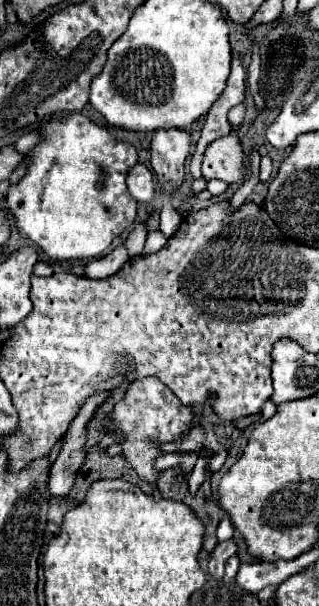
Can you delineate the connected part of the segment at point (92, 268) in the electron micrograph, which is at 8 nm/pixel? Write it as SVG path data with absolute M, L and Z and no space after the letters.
M120 245L112 253L108 253L102 259L94 259L86 265L86 277L88 279L104 279L116 273L124 263L128 261L128 251Z

